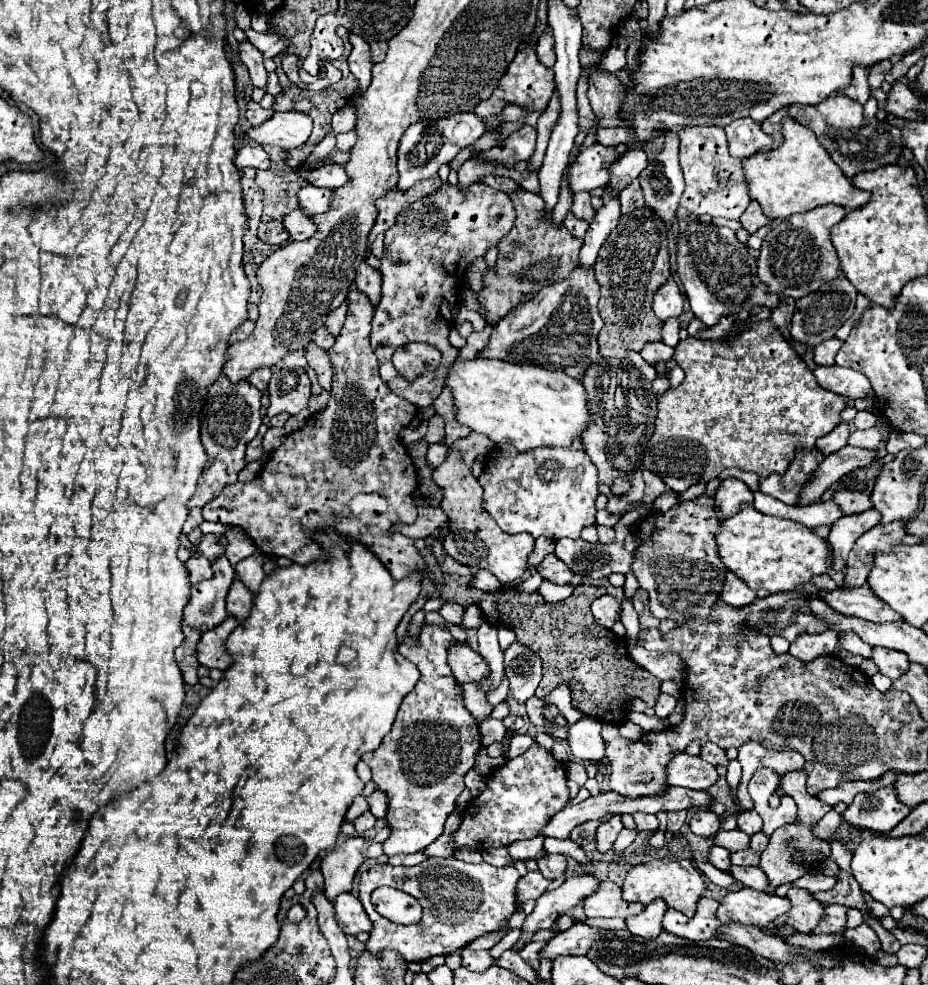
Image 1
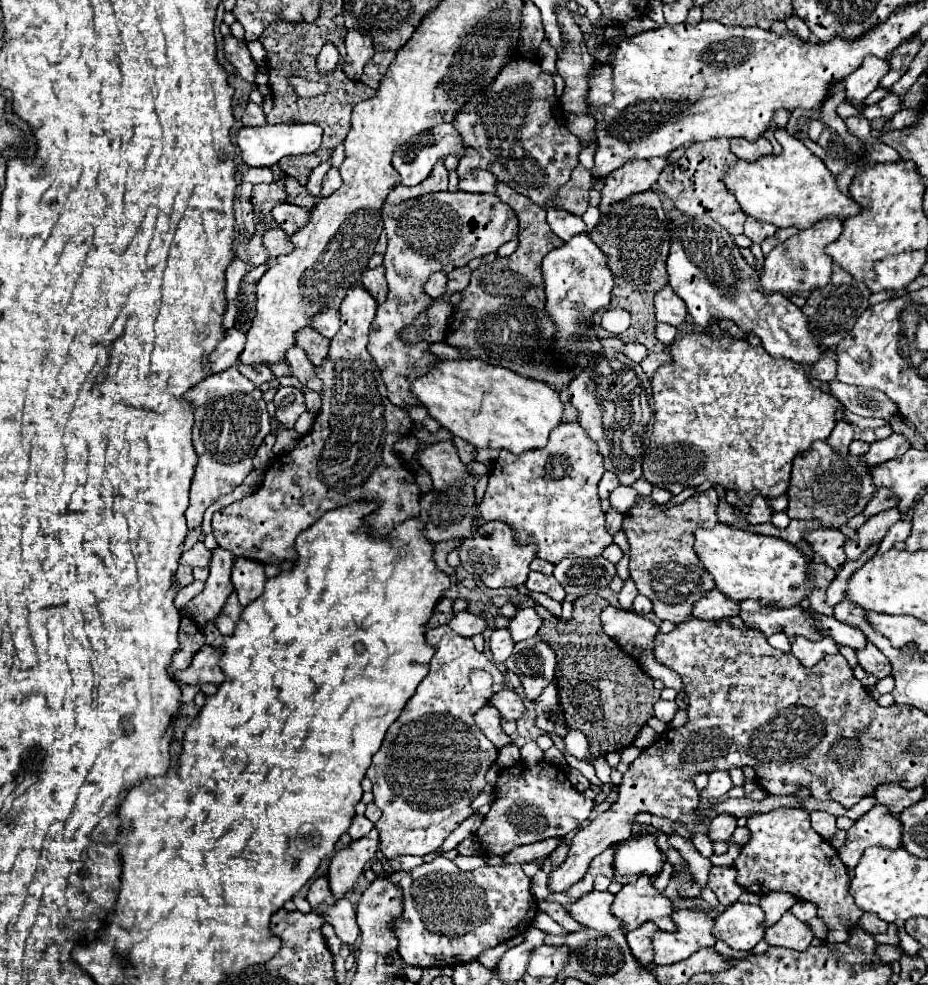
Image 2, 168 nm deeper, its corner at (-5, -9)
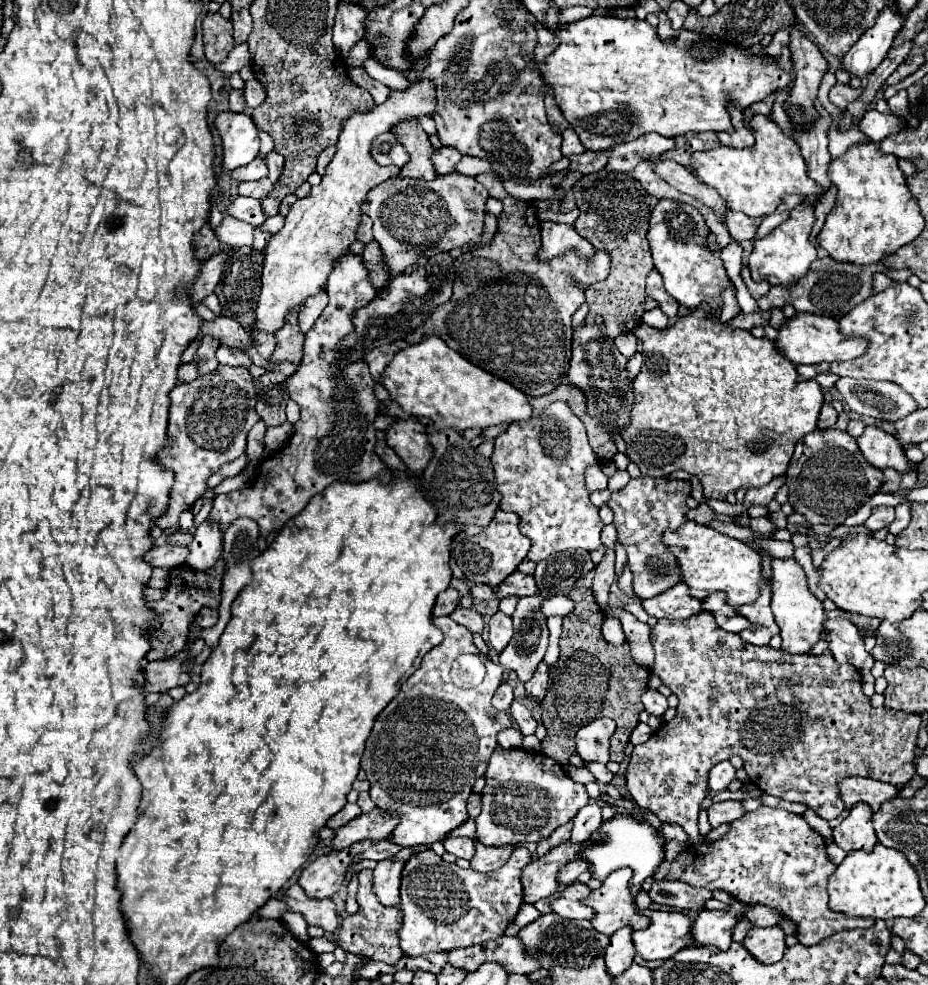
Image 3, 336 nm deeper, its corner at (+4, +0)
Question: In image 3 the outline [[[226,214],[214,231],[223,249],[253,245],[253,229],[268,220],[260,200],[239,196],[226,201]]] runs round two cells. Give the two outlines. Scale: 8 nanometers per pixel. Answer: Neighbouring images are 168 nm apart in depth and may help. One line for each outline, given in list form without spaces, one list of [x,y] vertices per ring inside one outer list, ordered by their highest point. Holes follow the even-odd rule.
[[[239,196],[226,201],[226,216],[240,219],[244,223],[250,223],[253,228],[262,225],[268,220],[265,212],[262,211],[262,204],[260,200],[251,197]]]
[[[224,215],[214,233],[222,248],[230,249],[253,245],[253,229],[250,223]]]

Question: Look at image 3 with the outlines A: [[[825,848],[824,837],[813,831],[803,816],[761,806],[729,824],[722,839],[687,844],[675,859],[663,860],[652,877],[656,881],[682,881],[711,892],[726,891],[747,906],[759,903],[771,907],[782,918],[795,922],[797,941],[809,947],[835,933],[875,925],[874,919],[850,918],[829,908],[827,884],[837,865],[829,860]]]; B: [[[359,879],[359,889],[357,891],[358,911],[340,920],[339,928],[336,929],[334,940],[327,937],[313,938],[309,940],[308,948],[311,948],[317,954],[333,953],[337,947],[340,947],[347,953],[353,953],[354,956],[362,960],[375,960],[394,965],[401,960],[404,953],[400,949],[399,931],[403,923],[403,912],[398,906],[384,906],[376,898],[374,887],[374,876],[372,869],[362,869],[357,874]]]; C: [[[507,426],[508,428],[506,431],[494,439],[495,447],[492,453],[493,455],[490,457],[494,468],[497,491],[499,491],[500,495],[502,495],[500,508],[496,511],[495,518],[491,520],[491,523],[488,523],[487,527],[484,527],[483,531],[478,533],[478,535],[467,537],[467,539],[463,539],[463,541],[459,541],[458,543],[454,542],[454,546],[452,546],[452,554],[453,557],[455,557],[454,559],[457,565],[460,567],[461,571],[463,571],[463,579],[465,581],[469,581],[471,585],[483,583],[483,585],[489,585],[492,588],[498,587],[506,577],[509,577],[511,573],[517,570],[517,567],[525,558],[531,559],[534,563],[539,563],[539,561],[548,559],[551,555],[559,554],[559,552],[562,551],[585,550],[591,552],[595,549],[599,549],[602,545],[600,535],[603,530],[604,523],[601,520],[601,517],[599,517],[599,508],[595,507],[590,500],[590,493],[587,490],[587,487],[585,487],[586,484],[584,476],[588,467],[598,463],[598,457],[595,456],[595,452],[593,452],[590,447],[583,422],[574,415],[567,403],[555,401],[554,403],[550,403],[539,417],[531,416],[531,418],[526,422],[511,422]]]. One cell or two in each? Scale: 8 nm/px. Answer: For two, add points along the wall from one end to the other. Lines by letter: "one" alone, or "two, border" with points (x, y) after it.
A: one
B: one
C: two, border (500, 508), (512, 511), (518, 516), (518, 529), (531, 542), (527, 557)

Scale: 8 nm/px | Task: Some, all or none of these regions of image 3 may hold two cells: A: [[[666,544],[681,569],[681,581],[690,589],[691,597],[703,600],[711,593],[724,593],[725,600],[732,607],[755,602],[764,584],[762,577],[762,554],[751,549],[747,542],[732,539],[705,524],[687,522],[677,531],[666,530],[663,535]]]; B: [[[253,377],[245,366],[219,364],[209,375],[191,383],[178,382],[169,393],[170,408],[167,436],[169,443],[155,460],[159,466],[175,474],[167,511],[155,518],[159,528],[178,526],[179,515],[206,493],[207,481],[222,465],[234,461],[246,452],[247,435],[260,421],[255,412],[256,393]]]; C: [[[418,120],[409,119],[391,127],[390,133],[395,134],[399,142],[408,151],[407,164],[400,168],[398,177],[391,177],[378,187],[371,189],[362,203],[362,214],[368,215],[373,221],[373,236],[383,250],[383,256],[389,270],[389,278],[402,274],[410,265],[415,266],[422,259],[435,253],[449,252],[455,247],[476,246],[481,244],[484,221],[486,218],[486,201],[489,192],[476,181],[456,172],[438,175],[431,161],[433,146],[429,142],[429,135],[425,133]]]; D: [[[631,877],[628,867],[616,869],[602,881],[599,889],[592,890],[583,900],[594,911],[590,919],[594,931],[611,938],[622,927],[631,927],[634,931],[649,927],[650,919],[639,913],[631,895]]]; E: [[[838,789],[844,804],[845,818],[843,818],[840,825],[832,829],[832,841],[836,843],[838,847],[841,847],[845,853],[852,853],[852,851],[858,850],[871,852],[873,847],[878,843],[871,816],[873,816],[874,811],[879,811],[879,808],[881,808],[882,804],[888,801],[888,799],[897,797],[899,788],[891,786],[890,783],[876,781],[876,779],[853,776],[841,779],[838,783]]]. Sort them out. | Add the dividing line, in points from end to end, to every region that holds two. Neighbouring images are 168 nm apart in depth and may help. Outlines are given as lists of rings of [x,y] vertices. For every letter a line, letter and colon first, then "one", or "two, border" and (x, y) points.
A: one
B: one
C: two, border (437, 173), (431, 179), (398, 177)
D: one
E: two, border (873, 812), (864, 802), (859, 802), (845, 813)

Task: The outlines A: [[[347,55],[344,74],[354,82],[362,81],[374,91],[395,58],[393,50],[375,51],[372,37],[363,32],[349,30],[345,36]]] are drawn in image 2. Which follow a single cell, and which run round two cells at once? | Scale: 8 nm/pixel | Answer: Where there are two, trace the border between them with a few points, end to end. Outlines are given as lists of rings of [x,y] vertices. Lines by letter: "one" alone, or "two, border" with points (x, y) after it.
A: two, border (375, 51), (362, 70), (361, 80)

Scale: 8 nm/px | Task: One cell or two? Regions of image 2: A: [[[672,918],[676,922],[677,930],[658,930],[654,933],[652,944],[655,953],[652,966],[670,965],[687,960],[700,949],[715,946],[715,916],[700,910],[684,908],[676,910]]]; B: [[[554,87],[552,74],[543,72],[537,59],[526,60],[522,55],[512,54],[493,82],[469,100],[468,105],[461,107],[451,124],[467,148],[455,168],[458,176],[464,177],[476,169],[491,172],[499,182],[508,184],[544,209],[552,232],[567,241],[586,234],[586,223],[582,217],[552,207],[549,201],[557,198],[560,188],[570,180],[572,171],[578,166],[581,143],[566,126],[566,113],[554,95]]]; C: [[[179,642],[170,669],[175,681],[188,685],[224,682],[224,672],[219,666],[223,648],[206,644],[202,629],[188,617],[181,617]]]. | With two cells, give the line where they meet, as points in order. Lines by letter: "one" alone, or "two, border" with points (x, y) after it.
A: one
B: one
C: two, border (205, 643), (192, 657), (187, 667), (172, 674)

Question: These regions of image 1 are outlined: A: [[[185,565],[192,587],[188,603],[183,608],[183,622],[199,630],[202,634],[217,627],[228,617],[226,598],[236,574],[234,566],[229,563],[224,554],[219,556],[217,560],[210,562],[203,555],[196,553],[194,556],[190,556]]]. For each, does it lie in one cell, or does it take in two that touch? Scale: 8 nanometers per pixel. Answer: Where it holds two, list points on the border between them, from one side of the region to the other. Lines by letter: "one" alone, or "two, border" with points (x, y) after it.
A: two, border (212, 562), (210, 564), (211, 576), (208, 579), (192, 584)

